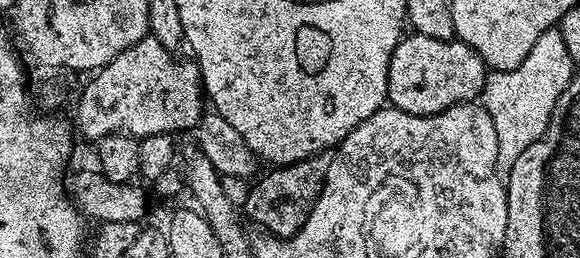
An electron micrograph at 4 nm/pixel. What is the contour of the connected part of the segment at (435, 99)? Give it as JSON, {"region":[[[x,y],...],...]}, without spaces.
{"region":[[[402,35],[387,70],[387,97],[392,107],[416,116],[434,116],[456,104],[476,101],[485,91],[487,65],[470,44],[462,40]]]}

